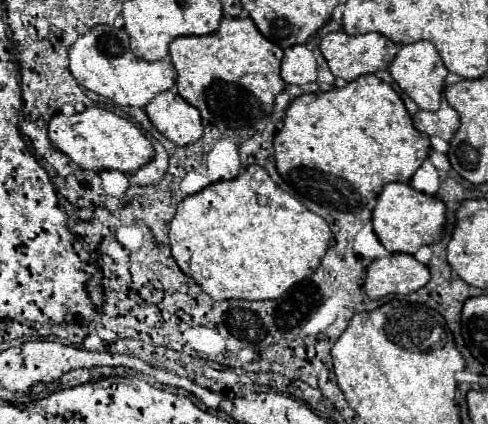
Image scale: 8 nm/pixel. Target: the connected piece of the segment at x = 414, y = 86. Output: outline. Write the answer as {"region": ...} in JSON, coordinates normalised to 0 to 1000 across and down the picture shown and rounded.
{"region":[[[846,97],[846,101],[826,101],[818,111],[818,125],[809,139],[793,153],[793,167],[809,186],[809,196],[867,257],[891,262],[900,257],[904,229],[908,229],[908,191],[920,177],[916,158],[908,153],[904,130],[895,125],[891,106],[883,97]]]}

